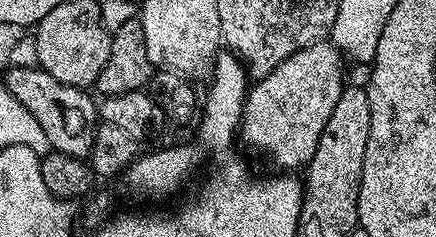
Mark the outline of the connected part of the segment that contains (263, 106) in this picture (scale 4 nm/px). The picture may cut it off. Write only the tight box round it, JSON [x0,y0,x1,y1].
[237,40,345,171]

